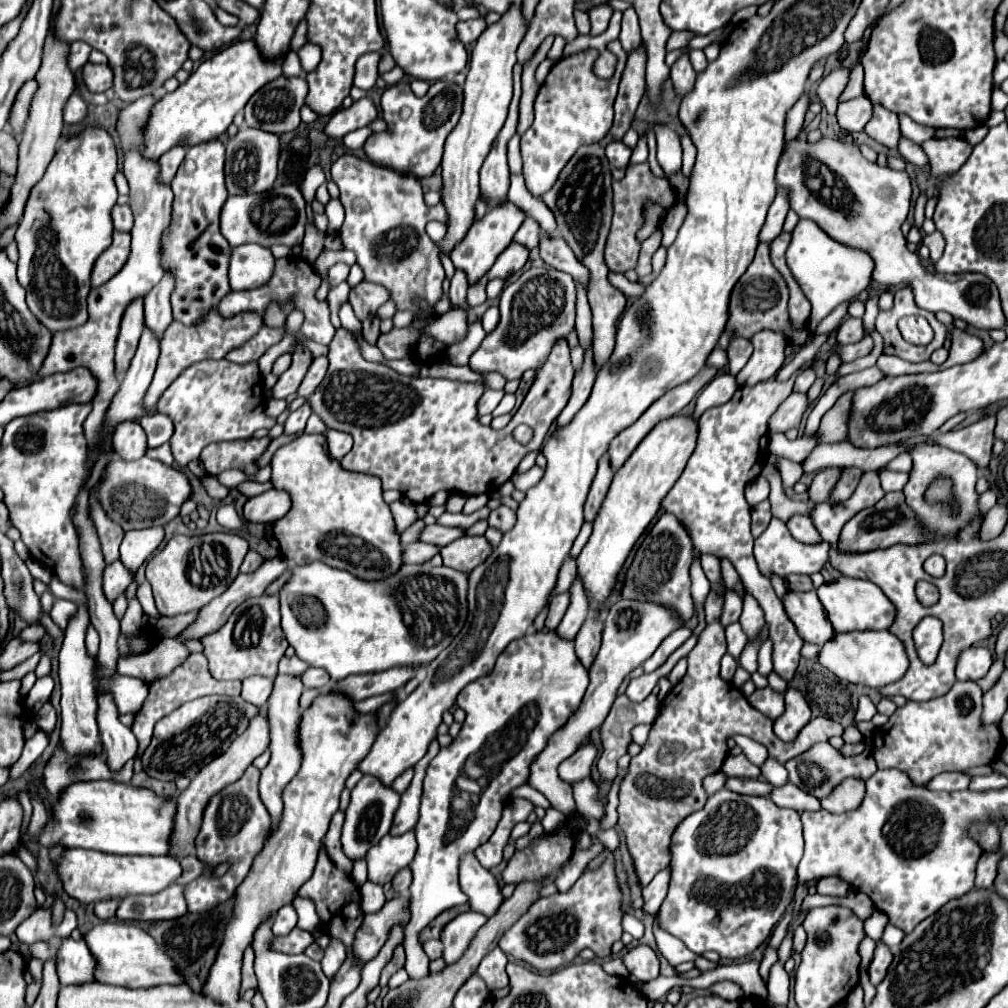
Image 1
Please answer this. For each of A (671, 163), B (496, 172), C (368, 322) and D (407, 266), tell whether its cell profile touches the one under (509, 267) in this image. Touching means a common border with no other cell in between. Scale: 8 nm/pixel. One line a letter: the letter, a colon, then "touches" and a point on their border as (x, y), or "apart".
A: apart
B: apart
C: apart
D: apart

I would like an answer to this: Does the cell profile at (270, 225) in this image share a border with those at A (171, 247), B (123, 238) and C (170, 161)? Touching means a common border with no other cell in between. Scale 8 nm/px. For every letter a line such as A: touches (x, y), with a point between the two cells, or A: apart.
A: touches (219, 224)
B: apart
C: apart

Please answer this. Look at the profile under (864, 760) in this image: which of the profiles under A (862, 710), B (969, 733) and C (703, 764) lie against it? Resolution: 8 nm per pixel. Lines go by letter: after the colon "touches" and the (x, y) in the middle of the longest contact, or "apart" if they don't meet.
A: apart
B: touches (874, 759)
C: touches (804, 750)

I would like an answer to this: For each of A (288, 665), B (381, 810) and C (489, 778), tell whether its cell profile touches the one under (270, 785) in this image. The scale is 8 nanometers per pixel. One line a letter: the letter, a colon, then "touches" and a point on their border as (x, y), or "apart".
A: touches (288, 674)
B: apart
C: apart

